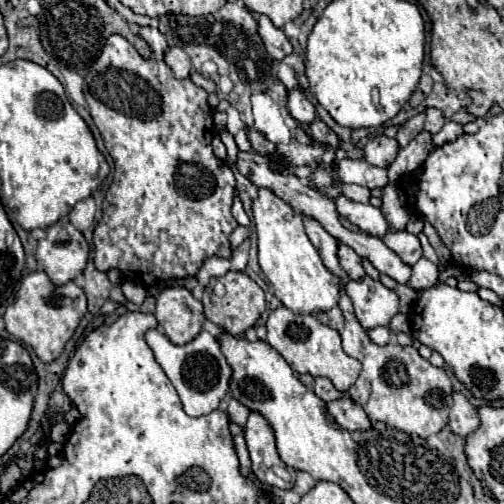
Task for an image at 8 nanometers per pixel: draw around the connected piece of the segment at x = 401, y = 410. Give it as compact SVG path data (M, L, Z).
M304 217L306 235L312 241L312 245L318 249L324 265L340 279L340 301L338 307L342 309L342 315L346 319L342 335L342 347L350 357L356 357L360 363L364 363L364 371L358 377L358 381L350 387L350 391L338 391L331 381L324 377L315 378L314 393L324 402L333 401L340 397L352 397L356 403L360 403L370 417L370 421L382 421L388 423L400 431L416 433L420 437L428 437L432 433L440 433L442 427L448 423L448 411L452 405L452 383L448 375L430 365L430 361L422 359L414 347L400 347L396 343L388 343L384 347L374 345L374 341L368 337L368 331L362 329L358 319L354 317L352 301L348 299L344 287L348 283L348 275L344 275L344 269L340 267L340 259L336 259L336 239L322 229L322 225L314 219Z

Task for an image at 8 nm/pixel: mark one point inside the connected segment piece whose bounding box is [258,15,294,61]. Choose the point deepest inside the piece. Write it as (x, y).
(278, 46)

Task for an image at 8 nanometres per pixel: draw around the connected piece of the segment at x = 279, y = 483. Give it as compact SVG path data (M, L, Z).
M254 411L254 413L250 413L244 431L246 431L246 443L248 443L248 451L250 451L250 459L252 459L252 473L262 483L268 483L270 487L290 489L290 485L274 473L276 467L286 467L286 465L282 463L282 459L278 455L274 431L272 431L268 419L264 419L260 413Z

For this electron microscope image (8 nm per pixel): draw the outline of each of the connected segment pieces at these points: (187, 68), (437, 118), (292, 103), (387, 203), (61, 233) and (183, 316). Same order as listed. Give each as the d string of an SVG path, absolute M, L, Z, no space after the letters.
M168 47L166 53L162 55L162 61L168 63L168 67L172 67L176 79L184 79L190 75L192 65L190 65L190 57L186 55L184 49L180 47Z
M428 109L428 111L426 111L424 129L434 135L434 133L438 133L442 127L444 127L444 115L442 115L442 111L438 111L438 109Z
M288 89L288 113L298 121L298 123L312 123L316 117L314 105L306 99L306 95L300 89Z
M386 185L382 189L382 197L380 199L382 199L380 211L382 211L384 219L388 219L390 231L404 231L406 229L406 223L410 219L410 213L402 205L400 195L398 195L398 189L394 185Z
M58 221L46 229L46 237L38 241L36 261L56 285L64 285L86 267L88 243L84 235L68 221L68 231Z
M166 287L156 297L156 319L176 345L190 343L204 325L202 303L184 287Z

